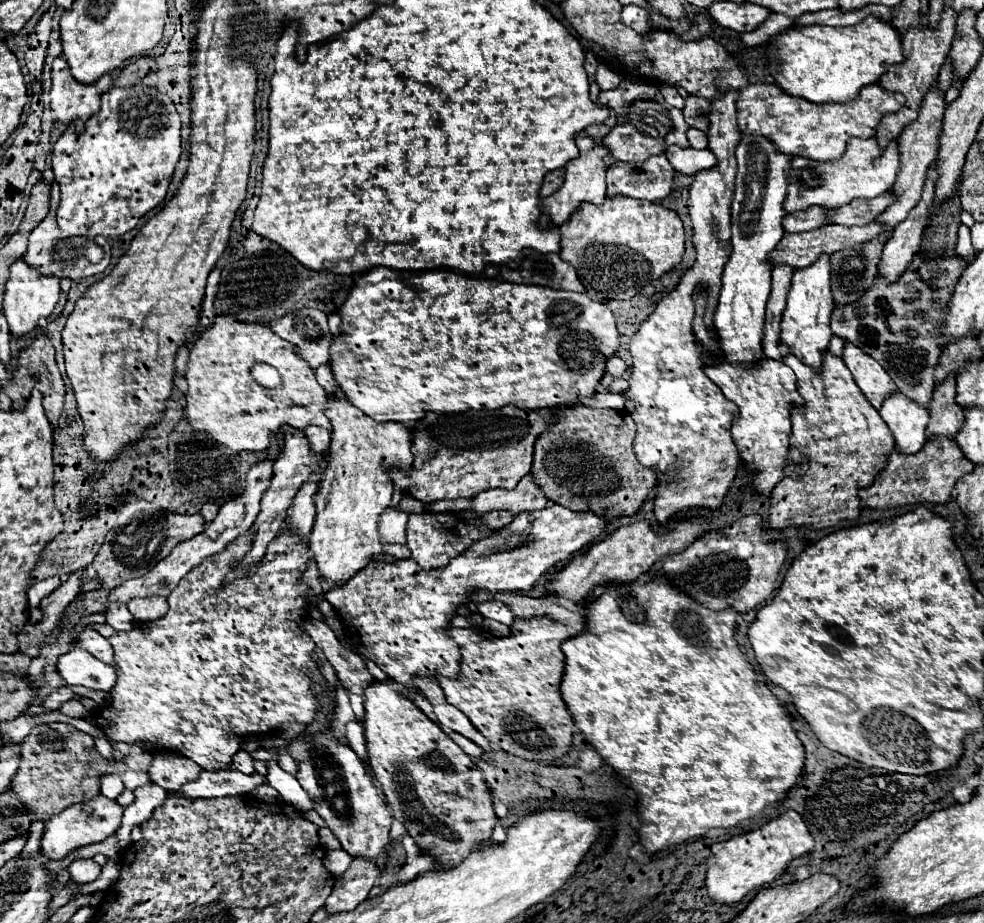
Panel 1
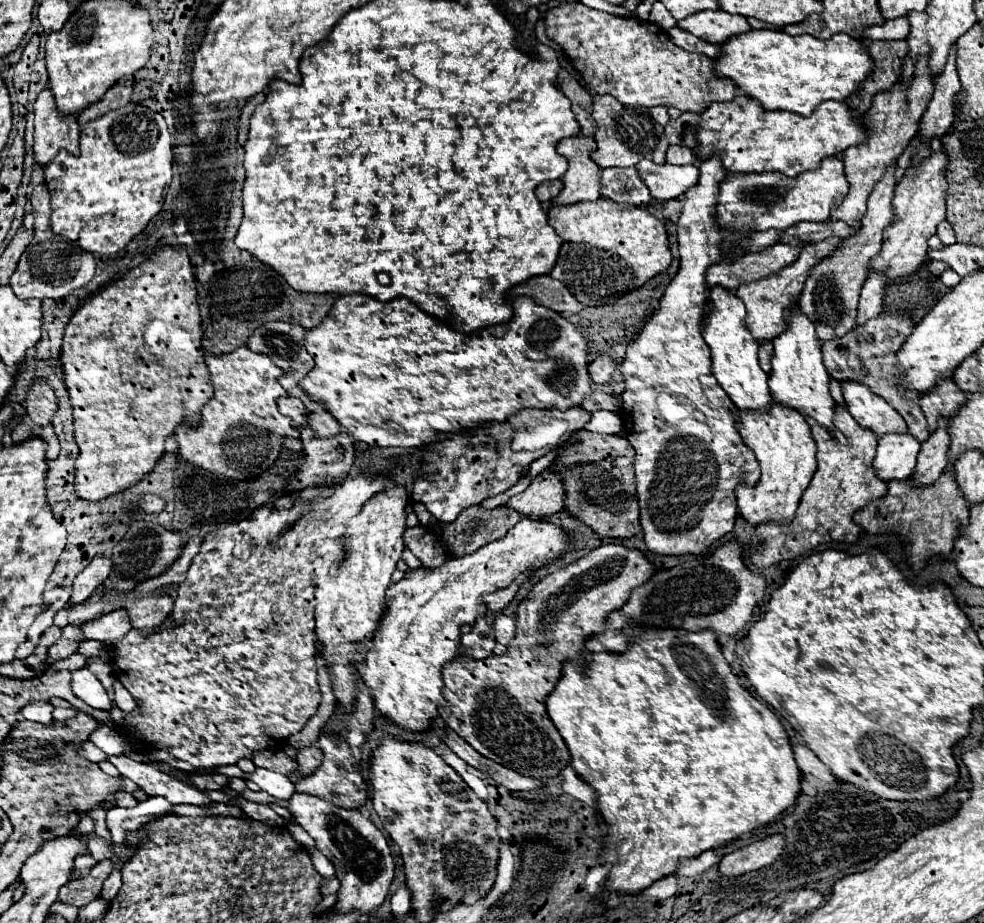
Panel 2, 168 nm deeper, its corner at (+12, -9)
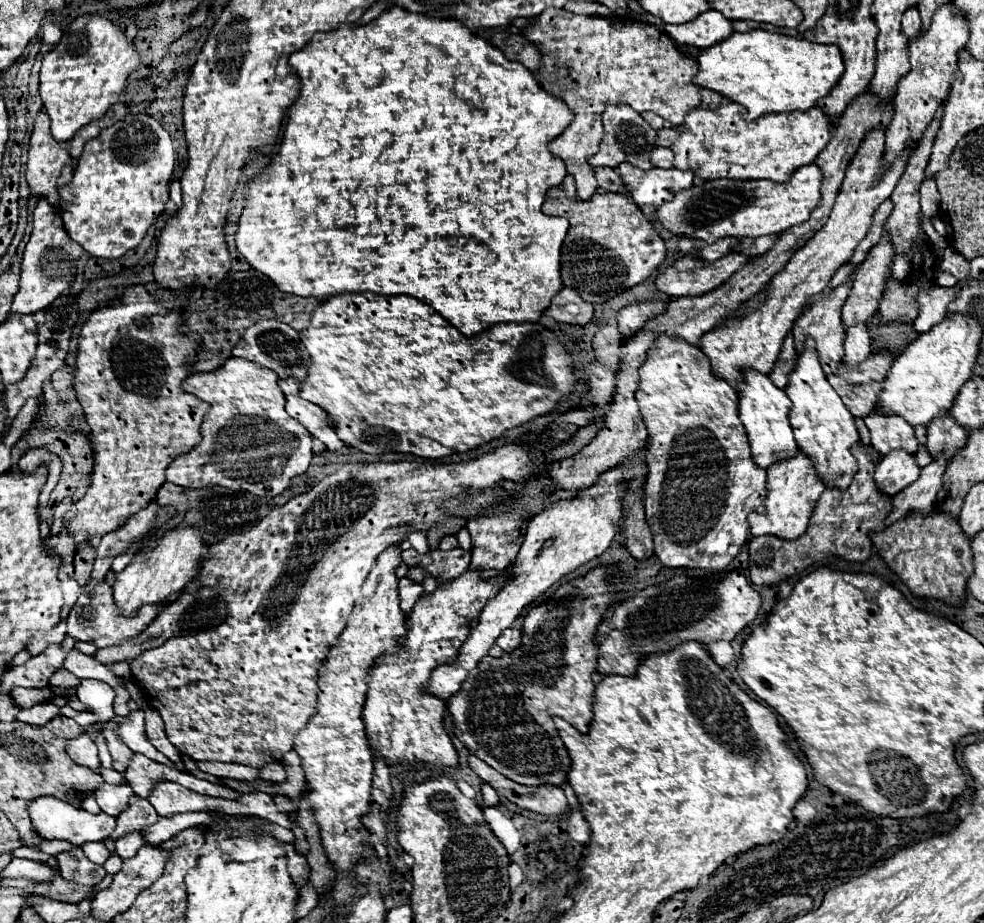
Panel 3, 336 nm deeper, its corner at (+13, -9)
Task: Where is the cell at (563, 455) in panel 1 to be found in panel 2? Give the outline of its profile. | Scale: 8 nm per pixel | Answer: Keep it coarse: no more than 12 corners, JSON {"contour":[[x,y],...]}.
{"contour":[[584,429],[550,467],[602,537],[642,527],[632,445]]}

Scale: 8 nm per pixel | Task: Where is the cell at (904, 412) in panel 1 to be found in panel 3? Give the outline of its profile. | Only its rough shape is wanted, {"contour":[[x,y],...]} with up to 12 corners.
{"contour":[[903,449],[881,457],[873,477],[895,495],[919,477],[915,457]]}

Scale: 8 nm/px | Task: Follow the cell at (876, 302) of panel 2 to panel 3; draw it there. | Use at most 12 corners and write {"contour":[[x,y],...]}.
{"contour":[[865,323],[847,329],[845,361],[855,365],[871,353]]}

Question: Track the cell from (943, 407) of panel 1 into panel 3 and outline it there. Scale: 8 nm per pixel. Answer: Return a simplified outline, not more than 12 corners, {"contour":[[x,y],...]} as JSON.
{"contour":[[939,455],[893,497],[885,525],[909,511],[933,511],[947,467]]}

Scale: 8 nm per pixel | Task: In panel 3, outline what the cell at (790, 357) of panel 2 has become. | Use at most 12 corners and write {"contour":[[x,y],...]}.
{"contour":[[815,341],[789,373],[789,423],[825,485],[849,487],[859,443]]}

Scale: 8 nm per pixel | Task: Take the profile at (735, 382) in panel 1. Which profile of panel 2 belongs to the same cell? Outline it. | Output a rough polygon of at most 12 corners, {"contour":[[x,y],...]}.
{"contour":[[740,411],[762,477],[738,485],[750,525],[790,523],[816,473],[798,411]]}

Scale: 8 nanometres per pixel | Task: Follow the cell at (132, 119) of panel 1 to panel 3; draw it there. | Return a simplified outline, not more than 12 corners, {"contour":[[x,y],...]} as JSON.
{"contour":[[147,113],[85,143],[59,189],[89,255],[137,247],[169,199],[175,151]]}

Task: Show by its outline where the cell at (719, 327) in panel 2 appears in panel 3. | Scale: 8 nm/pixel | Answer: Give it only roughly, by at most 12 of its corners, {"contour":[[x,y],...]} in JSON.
{"contour":[[743,369],[737,385],[755,461],[795,455],[783,389]]}

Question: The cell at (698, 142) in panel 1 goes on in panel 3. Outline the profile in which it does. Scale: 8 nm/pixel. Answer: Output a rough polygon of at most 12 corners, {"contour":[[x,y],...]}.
{"contour":[[657,147],[651,153],[655,167],[671,169],[673,151]]}

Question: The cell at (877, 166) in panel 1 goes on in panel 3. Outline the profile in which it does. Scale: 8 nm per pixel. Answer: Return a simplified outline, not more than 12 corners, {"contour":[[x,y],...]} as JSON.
{"contour":[[823,173],[703,181],[657,209],[671,233],[761,237],[809,221]]}

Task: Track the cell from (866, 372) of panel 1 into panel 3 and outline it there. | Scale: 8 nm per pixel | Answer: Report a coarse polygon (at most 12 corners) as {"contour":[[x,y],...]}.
{"contour":[[877,407],[863,417],[871,445],[885,455],[917,451],[913,427]]}

